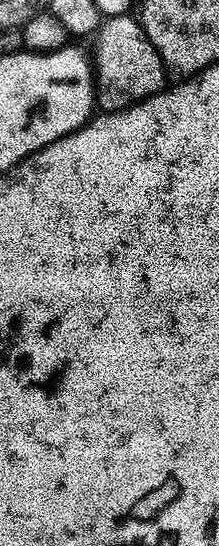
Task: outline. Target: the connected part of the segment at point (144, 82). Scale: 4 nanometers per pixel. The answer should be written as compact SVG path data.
M136 16L105 17L101 28L95 34L97 57L95 53L95 88L97 90L96 108L102 113L114 113L130 109L135 103L166 88L165 60L155 51L151 39L143 31Z

